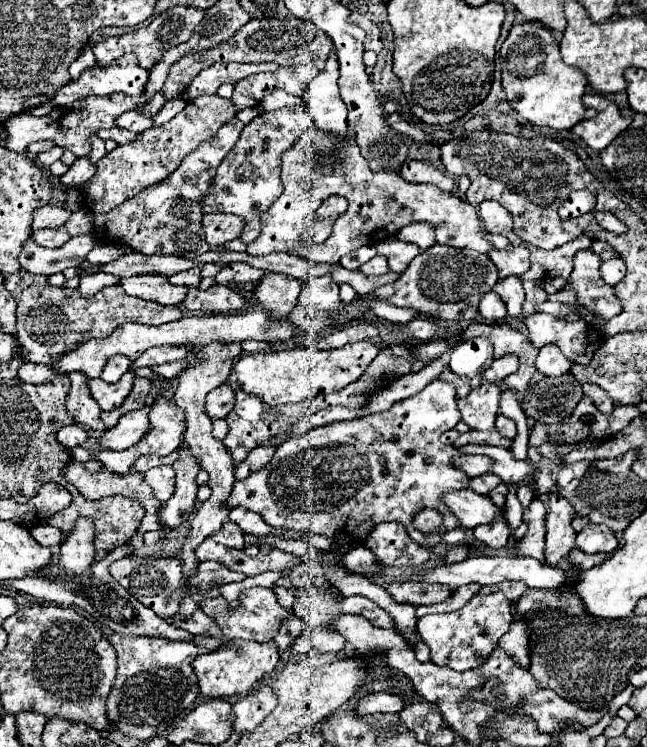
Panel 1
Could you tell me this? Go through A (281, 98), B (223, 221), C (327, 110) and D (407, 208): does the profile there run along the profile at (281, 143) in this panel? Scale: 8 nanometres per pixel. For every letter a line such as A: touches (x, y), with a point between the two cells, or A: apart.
A: touches (282, 107)
B: touches (231, 214)
C: touches (308, 113)
D: touches (280, 181)

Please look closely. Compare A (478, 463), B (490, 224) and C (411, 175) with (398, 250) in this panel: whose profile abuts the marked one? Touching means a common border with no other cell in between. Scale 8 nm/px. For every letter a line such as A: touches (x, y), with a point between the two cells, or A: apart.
A: apart
B: apart
C: apart

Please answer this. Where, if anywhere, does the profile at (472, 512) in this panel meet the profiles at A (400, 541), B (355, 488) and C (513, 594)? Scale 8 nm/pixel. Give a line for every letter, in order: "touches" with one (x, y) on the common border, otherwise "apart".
A: apart
B: touches (446, 504)
C: apart

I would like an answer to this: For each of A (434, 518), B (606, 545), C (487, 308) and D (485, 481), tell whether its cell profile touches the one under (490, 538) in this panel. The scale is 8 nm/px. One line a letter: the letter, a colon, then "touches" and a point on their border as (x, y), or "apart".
A: apart
B: apart
C: apart
D: apart

